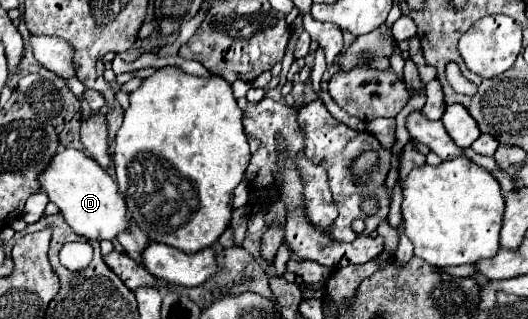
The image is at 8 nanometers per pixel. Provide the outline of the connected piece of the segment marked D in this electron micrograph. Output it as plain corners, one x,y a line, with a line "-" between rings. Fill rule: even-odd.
65,147
57,151
57,155
49,161
49,167
45,167
45,171
39,175
39,189
47,193
49,201
59,207
59,213
65,217
67,225
87,239
111,241
127,229
127,205
117,189
115,179
79,149

